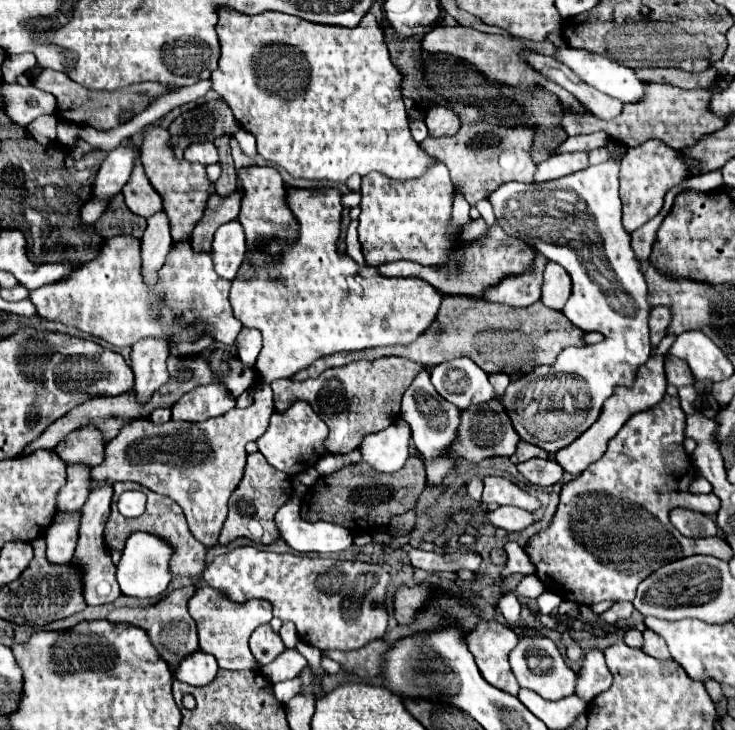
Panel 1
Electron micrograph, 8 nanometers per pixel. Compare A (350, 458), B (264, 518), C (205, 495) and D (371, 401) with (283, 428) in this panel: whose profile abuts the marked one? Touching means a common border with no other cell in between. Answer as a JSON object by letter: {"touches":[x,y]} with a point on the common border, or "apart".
{"A":{"touches":[318,459]},"B":{"touches":[273,466]},"C":{"touches":[267,427]},"D":{"touches":[315,414]}}

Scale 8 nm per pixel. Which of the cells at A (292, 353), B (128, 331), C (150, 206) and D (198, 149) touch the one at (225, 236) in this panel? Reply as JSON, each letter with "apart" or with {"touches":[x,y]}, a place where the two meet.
{"A":{"touches":[238,270]},"B":{"touches":[215,270]},"C":"apart","D":"apart"}

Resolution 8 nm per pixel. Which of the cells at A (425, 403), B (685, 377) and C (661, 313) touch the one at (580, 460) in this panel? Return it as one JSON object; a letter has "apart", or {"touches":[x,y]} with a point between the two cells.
{"A":"apart","B":{"touches":[664,367]},"C":{"touches":[659,342]}}

